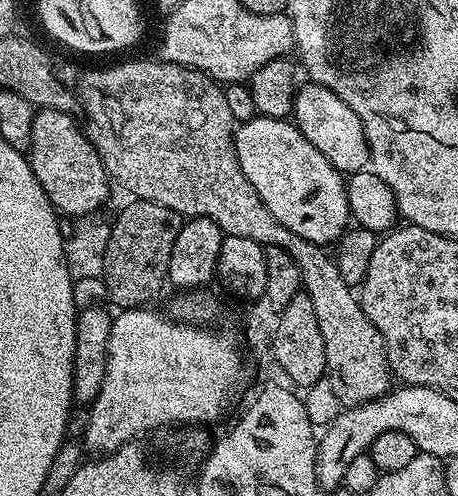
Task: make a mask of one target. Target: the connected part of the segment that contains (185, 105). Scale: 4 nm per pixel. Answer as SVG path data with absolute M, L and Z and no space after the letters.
M126 60L123 64L114 64L111 68L94 68L78 80L76 100L80 112L86 115L84 131L90 137L92 146L100 154L106 172L115 185L118 184L131 197L156 202L176 210L183 218L208 218L220 226L226 236L244 235L260 244L280 246L296 262L302 275L305 291L309 293L316 321L324 338L324 351L327 359L325 383L330 385L332 394L336 394L339 405L355 408L391 391L392 373L386 357L384 338L380 330L364 314L361 299L355 289L344 278L336 266L333 255L323 245L313 244L288 230L264 206L256 186L244 178L240 162L236 158L234 130L236 122L232 110L228 110L228 98L223 85L194 68L185 68L183 64L171 64L169 60Z

